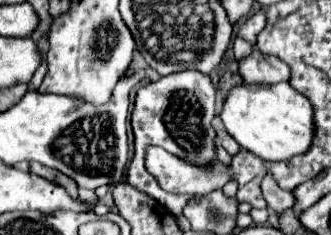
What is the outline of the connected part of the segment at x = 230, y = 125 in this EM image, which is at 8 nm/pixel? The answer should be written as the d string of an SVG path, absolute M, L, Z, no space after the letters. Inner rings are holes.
M289 82L281 84L241 84L225 98L221 120L225 130L239 142L241 148L253 152L267 162L291 160L305 154L315 138L315 118L309 98L293 90Z

